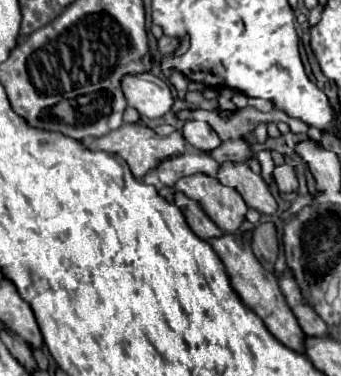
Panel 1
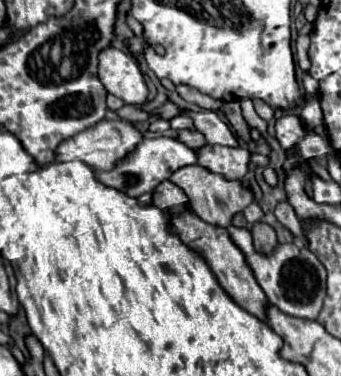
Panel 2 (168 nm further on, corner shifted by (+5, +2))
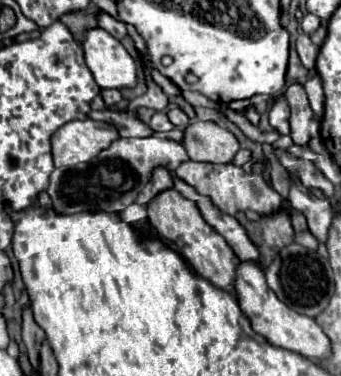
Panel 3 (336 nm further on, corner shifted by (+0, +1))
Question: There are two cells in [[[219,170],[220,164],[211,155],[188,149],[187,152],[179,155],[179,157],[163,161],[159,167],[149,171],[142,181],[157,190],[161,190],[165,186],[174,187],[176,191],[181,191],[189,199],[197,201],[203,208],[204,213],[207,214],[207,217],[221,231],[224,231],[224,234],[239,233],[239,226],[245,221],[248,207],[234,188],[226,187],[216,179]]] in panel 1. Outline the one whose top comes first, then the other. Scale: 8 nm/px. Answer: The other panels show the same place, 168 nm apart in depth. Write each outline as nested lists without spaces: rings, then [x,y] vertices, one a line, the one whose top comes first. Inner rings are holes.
[[[188,149],[179,157],[163,161],[159,167],[149,171],[142,181],[157,190],[161,190],[165,186],[174,187],[181,177],[188,177],[196,173],[203,173],[203,175],[217,178],[219,170],[220,164],[211,155]]]
[[[203,173],[181,177],[174,188],[197,201],[207,217],[224,234],[239,233],[239,226],[245,221],[248,207],[234,188],[226,187],[216,178]]]

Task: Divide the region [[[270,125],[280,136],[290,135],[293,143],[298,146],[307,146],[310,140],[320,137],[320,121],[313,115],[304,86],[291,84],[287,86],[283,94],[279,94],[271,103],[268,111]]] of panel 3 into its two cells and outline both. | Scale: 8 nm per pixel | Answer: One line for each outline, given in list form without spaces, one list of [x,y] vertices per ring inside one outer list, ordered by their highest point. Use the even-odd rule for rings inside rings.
[[[293,83],[283,94],[291,111],[291,139],[298,146],[307,146],[310,140],[320,137],[320,121],[313,115],[304,86]]]
[[[279,94],[268,111],[270,125],[280,136],[290,135],[291,111],[286,96]]]

